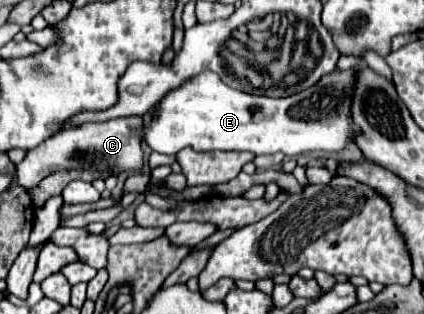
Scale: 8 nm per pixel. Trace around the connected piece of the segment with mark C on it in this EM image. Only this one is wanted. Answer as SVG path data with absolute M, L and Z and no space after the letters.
M143 116L113 118L107 122L87 122L55 134L47 142L31 148L21 164L17 164L17 182L25 188L35 188L47 174L57 170L109 170L113 176L119 172L139 172L143 168L141 148Z

